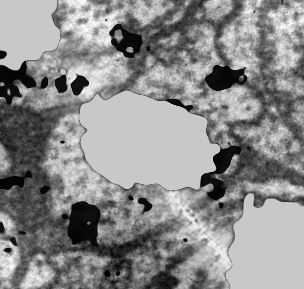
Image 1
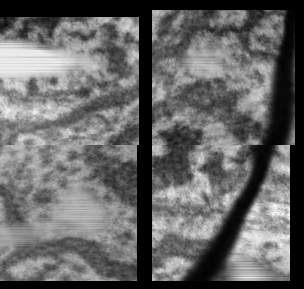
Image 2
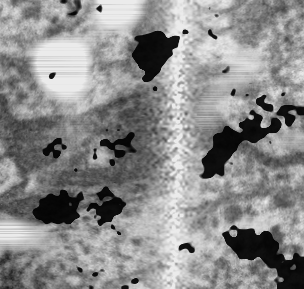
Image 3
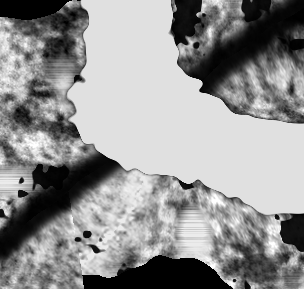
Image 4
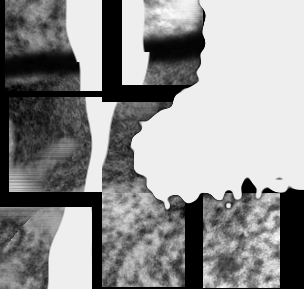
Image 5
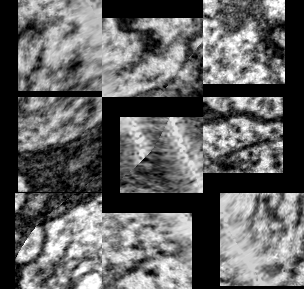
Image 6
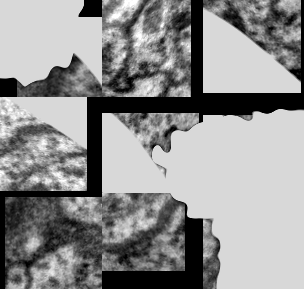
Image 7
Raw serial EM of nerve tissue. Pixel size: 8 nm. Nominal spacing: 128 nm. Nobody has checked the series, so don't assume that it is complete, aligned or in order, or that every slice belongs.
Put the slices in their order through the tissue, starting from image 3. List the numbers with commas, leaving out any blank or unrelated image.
3, 6, 5, 4, 7, 1, 2

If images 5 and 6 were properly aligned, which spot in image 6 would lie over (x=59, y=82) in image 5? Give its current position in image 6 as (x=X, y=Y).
(x=82, y=137)

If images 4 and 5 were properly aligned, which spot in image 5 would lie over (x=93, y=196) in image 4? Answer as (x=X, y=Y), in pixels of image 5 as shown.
(x=133, y=202)

